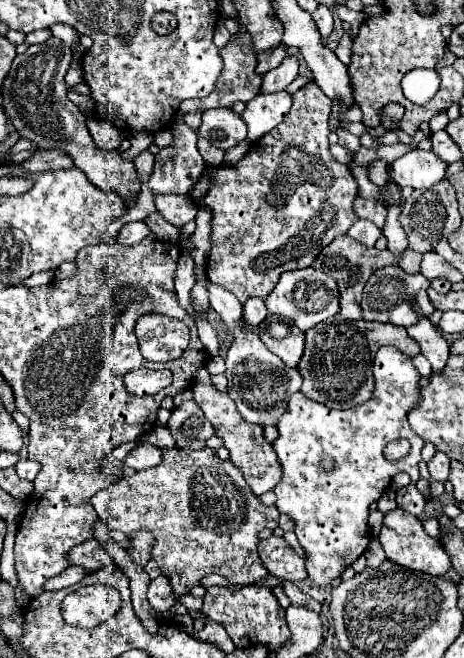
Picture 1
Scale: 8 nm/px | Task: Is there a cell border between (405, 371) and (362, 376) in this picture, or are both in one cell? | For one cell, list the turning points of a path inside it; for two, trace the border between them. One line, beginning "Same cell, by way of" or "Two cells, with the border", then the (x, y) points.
Two cells, with the border (341, 410), (366, 403), (372, 396), (372, 391), (374, 390), (373, 362), (380, 347), (392, 346), (405, 353), (405, 356), (412, 358)

